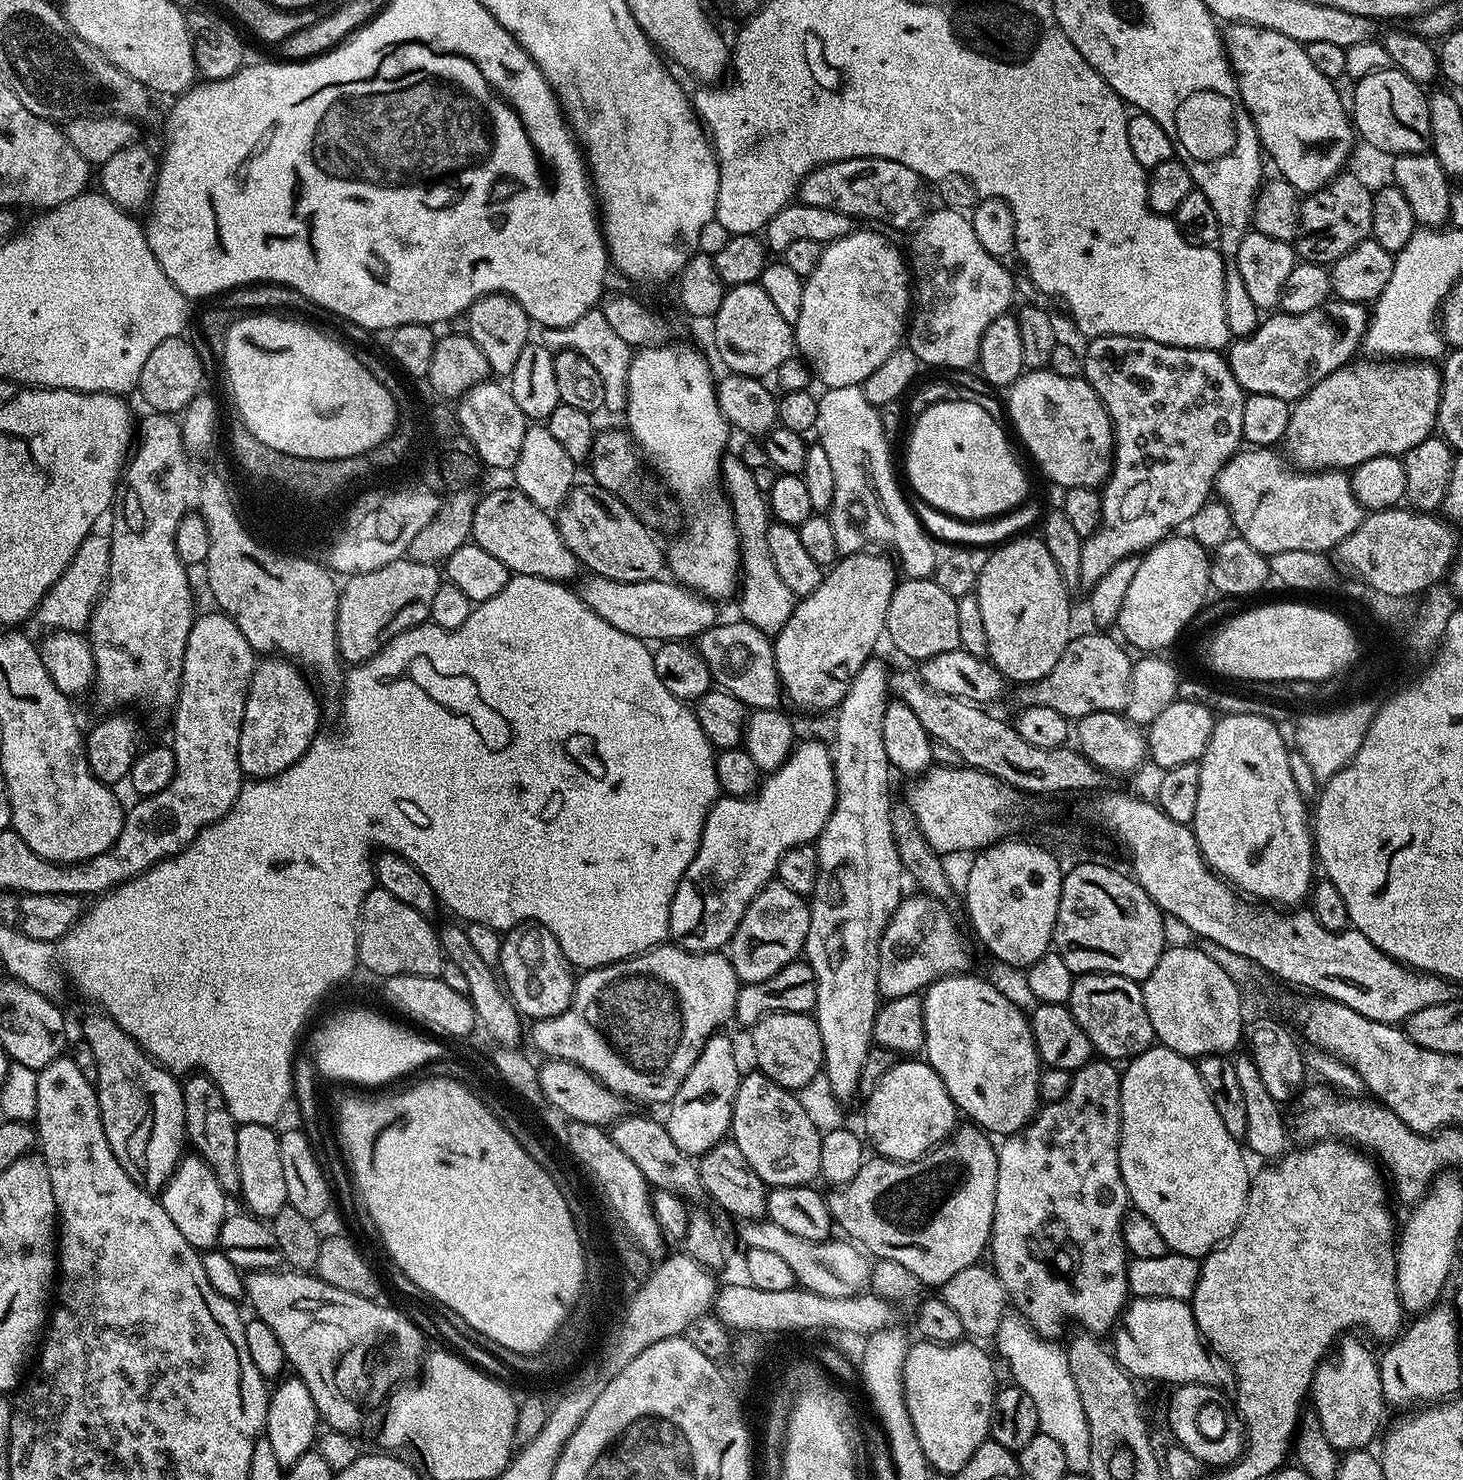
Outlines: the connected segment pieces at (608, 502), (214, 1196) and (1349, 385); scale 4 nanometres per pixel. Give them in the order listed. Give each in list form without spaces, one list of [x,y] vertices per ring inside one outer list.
[[[591,486],[592,488],[573,487],[564,503],[555,513],[556,528],[562,534],[562,542],[574,554],[574,558],[593,576],[605,576],[618,582],[646,582],[659,580],[666,572],[666,552],[655,540],[653,529],[633,514],[617,496],[610,494],[605,488]]]
[[[195,1154],[181,1156],[180,1163],[173,1170],[158,1199],[166,1214],[170,1214],[170,1222],[178,1226],[182,1238],[186,1238],[192,1248],[212,1250],[217,1247],[222,1222],[230,1212],[229,1197],[222,1190],[218,1178],[214,1178],[214,1170],[210,1170],[204,1159]]]
[[[1427,360],[1369,361],[1369,364],[1349,362],[1334,370],[1334,374],[1322,378],[1318,386],[1292,404],[1282,448],[1295,467],[1351,470],[1370,458],[1403,457],[1437,431],[1441,369]]]

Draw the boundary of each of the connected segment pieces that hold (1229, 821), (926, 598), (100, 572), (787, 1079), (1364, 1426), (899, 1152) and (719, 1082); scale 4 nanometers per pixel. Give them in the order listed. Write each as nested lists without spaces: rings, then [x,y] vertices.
[[[1257,712],[1221,715],[1217,719],[1210,742],[1198,761],[1198,810],[1190,827],[1204,855],[1204,863],[1245,897],[1272,906],[1296,906],[1299,900],[1309,899],[1314,883],[1314,832],[1310,827],[1309,809],[1308,812],[1304,809],[1306,798],[1298,790],[1294,774],[1290,774],[1289,745],[1284,745],[1284,736],[1274,721]]]
[[[901,579],[886,610],[884,630],[887,639],[892,639],[893,646],[913,662],[934,658],[934,654],[946,654],[946,650],[960,647],[956,602],[957,597],[946,594],[946,590],[942,590],[935,579]]]
[[[93,534],[84,539],[82,546],[78,546],[78,554],[74,554],[74,558],[70,558],[70,566],[62,570],[62,578],[58,578],[58,582],[46,590],[42,602],[36,608],[34,620],[44,630],[61,628],[67,632],[84,632],[87,629],[96,601],[100,599],[108,582],[111,545],[112,541],[107,535]]]
[[[769,1012],[760,1017],[757,1024],[751,1025],[752,1052],[756,1055],[755,1067],[778,1082],[783,1088],[789,1090],[801,1090],[817,1075],[821,1075],[824,1067],[824,1047],[822,1046],[822,1034],[818,1034],[815,1015],[807,1012]]]
[[[1345,1335],[1321,1360],[1310,1393],[1310,1404],[1322,1426],[1322,1434],[1326,1434],[1326,1442],[1341,1454],[1367,1449],[1368,1443],[1381,1435],[1385,1423],[1386,1405],[1377,1353],[1372,1353],[1356,1336],[1359,1335]]]
[[[920,1058],[905,1059],[908,1060],[905,1064],[893,1063],[892,1069],[876,1083],[876,1089],[866,1096],[868,1105],[864,1108],[863,1131],[866,1133],[867,1143],[871,1147],[873,1144],[880,1151],[877,1153],[886,1160],[916,1160],[948,1139],[958,1127],[958,1109],[950,1098],[942,1078],[923,1059],[916,1059]]]
[[[724,1030],[715,1032],[706,1046],[702,1046],[702,1054],[698,1054],[694,1066],[690,1066],[690,1074],[682,1078],[682,1086],[678,1086],[666,1108],[666,1127],[670,1138],[674,1138],[674,1146],[693,1158],[709,1152],[732,1131],[734,1098],[738,1094],[742,1069],[736,1061],[736,1048],[726,1033]]]

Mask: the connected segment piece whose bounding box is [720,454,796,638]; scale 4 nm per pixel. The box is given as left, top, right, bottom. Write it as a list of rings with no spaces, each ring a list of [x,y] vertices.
[[[725,455],[720,463],[720,474],[723,491],[732,509],[732,520],[736,523],[736,533],[740,536],[742,583],[738,588],[739,615],[747,624],[753,624],[759,632],[765,632],[772,638],[782,630],[782,626],[786,626],[790,614],[794,614],[796,604],[790,599],[788,587],[782,582],[782,578],[778,578],[766,546],[770,523],[768,497],[762,490],[758,490],[758,485],[754,483],[750,464],[732,455]]]

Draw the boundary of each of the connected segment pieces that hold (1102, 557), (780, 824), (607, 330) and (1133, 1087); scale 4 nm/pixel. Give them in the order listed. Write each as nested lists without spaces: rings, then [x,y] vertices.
[[[1094,336],[1087,341],[1088,349],[1083,349],[1084,374],[1083,377],[1096,391],[1098,398],[1107,408],[1109,418],[1112,420],[1113,438],[1115,440],[1112,470],[1107,477],[1100,496],[1100,524],[1096,531],[1084,537],[1082,546],[1082,570],[1080,583],[1085,589],[1091,590],[1100,578],[1105,576],[1112,567],[1122,562],[1127,556],[1137,557],[1148,551],[1149,548],[1159,544],[1167,536],[1173,535],[1177,530],[1183,529],[1198,510],[1213,495],[1216,479],[1226,466],[1231,456],[1241,451],[1244,435],[1242,434],[1242,406],[1244,405],[1245,391],[1238,386],[1234,374],[1230,370],[1227,359],[1220,352],[1211,352],[1205,348],[1183,348],[1182,346],[1166,346],[1162,342],[1150,342],[1146,338],[1133,336]]]
[[[804,740],[793,747],[792,752],[788,755],[788,760],[777,768],[775,772],[765,775],[759,781],[755,792],[746,796],[729,796],[721,795],[716,803],[712,805],[710,814],[704,823],[702,830],[702,838],[698,846],[698,854],[694,854],[694,862],[690,862],[690,866],[686,870],[686,874],[682,874],[682,882],[678,882],[678,890],[672,899],[670,906],[670,922],[668,930],[671,939],[675,941],[679,947],[684,948],[687,952],[718,952],[729,947],[732,936],[738,930],[739,923],[742,922],[743,916],[747,912],[747,908],[755,900],[761,890],[768,884],[771,884],[776,876],[776,868],[782,862],[782,858],[786,854],[786,850],[790,850],[799,844],[810,844],[819,836],[821,830],[826,826],[826,822],[830,818],[830,814],[834,810],[834,802],[836,801],[836,774],[832,765],[832,753],[829,745],[824,745],[820,740]]]
[[[603,311],[587,312],[568,328],[544,328],[541,333],[540,343],[547,349],[557,352],[569,348],[582,354],[582,358],[586,358],[586,362],[590,362],[590,366],[594,366],[602,378],[604,408],[617,414],[623,413],[628,402],[628,371],[634,350],[610,328],[610,322],[606,322]]]
[[[1153,1046],[1147,1048],[1141,1056],[1132,1057],[1127,1061],[1125,1068],[1128,1069],[1123,1069],[1120,1077],[1120,1149],[1118,1150],[1118,1158],[1122,1170],[1122,1182],[1126,1182],[1131,1207],[1135,1211],[1146,1214],[1146,1218],[1150,1218],[1150,1222],[1154,1222],[1158,1234],[1162,1234],[1168,1249],[1183,1256],[1203,1258],[1213,1248],[1223,1245],[1228,1235],[1236,1230],[1244,1213],[1246,1194],[1250,1183],[1250,1171],[1248,1172],[1248,1164],[1244,1161],[1245,1149],[1242,1147],[1241,1141],[1236,1140],[1226,1131],[1222,1117],[1218,1115],[1218,1110],[1214,1110],[1214,1102],[1210,1102],[1210,1094],[1202,1082],[1200,1069],[1189,1057],[1163,1046]]]

